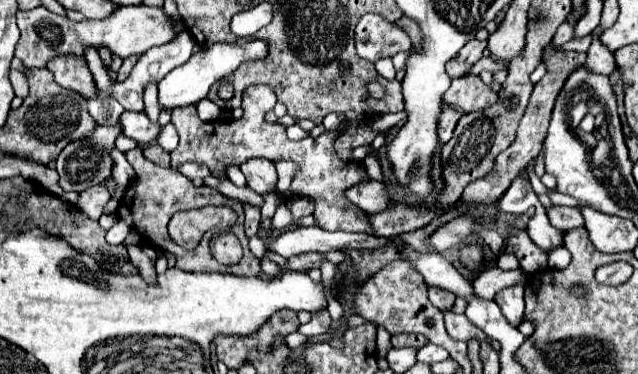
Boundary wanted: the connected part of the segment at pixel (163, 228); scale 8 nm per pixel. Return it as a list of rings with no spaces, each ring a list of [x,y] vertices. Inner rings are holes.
[[[140,147],[128,151],[128,153],[126,153],[126,159],[128,159],[128,163],[134,167],[134,171],[136,171],[136,179],[130,183],[130,187],[128,187],[128,191],[126,191],[124,199],[122,199],[122,203],[120,203],[120,207],[118,207],[118,217],[120,217],[122,221],[126,221],[134,231],[138,231],[144,239],[148,239],[148,245],[152,245],[152,247],[160,247],[162,251],[168,251],[168,253],[174,253],[174,255],[176,255],[176,267],[180,267],[180,269],[184,269],[184,271],[222,271],[224,265],[220,265],[220,263],[224,263],[226,259],[240,259],[240,249],[242,249],[242,245],[244,245],[244,249],[246,249],[246,241],[248,241],[248,239],[244,237],[244,225],[242,225],[244,209],[242,209],[242,203],[240,203],[238,199],[230,199],[230,197],[222,195],[220,191],[216,191],[216,189],[212,189],[212,187],[208,187],[208,185],[200,185],[200,187],[192,185],[190,179],[184,177],[182,173],[178,173],[176,169],[170,169],[170,167],[164,169],[164,167],[160,167],[160,165],[148,161],[148,159],[142,155],[142,149],[140,149]],[[206,205],[226,205],[226,207],[232,207],[232,209],[236,211],[236,215],[238,215],[238,223],[236,223],[236,225],[238,225],[238,233],[236,233],[236,235],[238,235],[240,241],[238,241],[236,235],[232,235],[232,233],[220,233],[220,235],[216,235],[216,237],[212,239],[212,243],[210,243],[210,247],[212,247],[212,255],[214,255],[220,263],[210,255],[208,245],[200,245],[198,249],[186,251],[186,249],[182,249],[180,245],[176,245],[176,243],[170,239],[170,235],[168,235],[168,221],[170,221],[170,217],[172,217],[174,213],[178,213],[178,211],[186,211],[186,209],[206,207]]]

